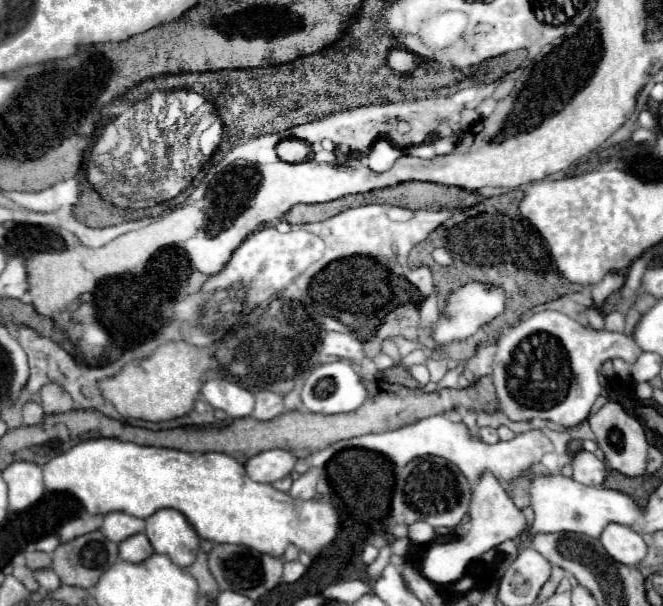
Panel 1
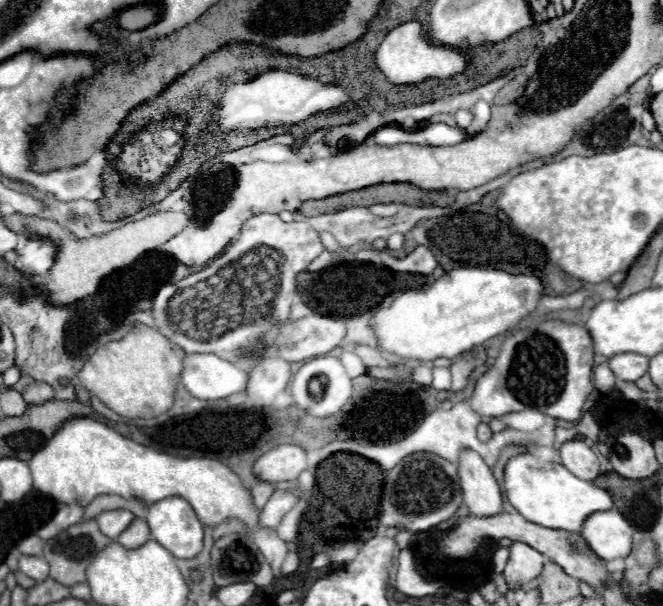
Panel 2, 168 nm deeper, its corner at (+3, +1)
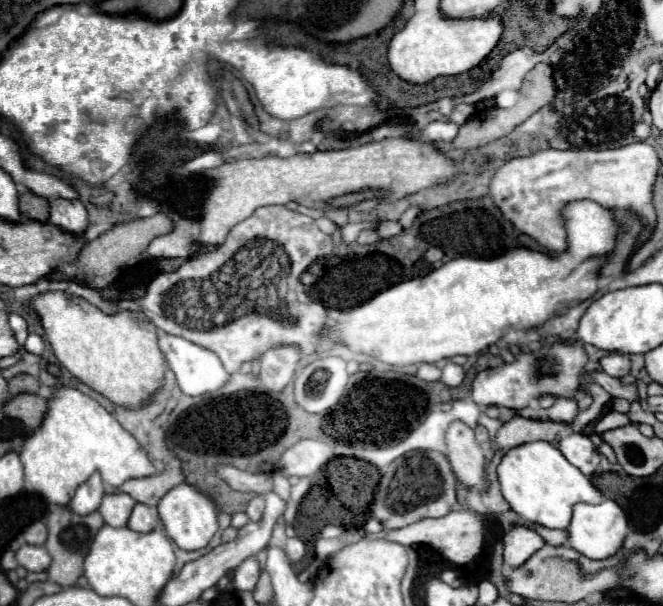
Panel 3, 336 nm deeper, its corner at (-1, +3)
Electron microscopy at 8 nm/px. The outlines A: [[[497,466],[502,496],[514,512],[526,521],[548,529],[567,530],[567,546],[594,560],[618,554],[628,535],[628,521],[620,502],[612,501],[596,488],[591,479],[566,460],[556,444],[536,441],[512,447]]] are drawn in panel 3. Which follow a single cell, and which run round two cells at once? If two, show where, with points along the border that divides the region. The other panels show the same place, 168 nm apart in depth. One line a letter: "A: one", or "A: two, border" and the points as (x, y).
A: two, border (606, 499), (597, 503), (583, 501), (577, 503), (572, 509), (567, 530)

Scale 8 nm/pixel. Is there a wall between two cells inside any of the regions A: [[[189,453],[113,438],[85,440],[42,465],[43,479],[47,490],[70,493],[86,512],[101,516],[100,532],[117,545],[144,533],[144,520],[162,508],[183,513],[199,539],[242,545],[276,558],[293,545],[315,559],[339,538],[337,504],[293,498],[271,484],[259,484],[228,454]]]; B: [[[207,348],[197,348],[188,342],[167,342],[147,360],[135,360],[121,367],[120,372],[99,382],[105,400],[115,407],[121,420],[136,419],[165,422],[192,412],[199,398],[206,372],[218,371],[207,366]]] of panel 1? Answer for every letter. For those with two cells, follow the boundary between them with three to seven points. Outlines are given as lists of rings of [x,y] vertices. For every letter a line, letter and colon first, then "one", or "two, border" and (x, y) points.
A: two, border (102, 517), (112, 511), (125, 511), (136, 515), (143, 521)
B: one

